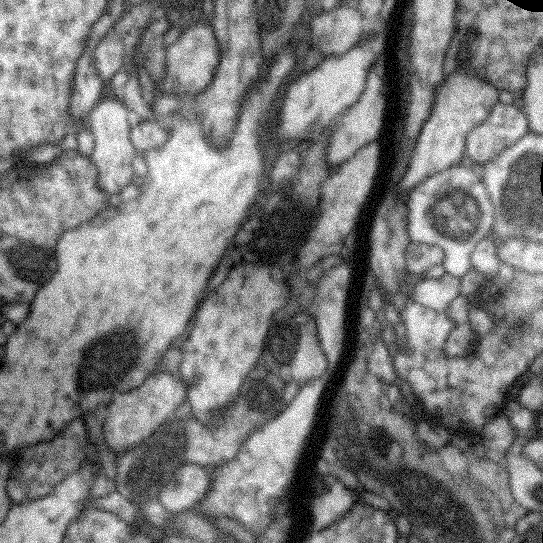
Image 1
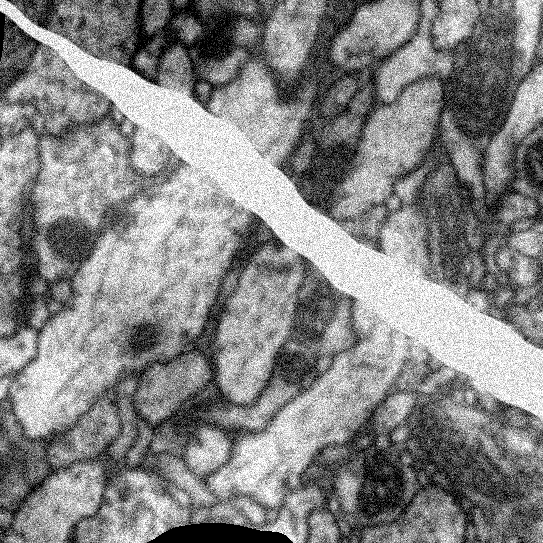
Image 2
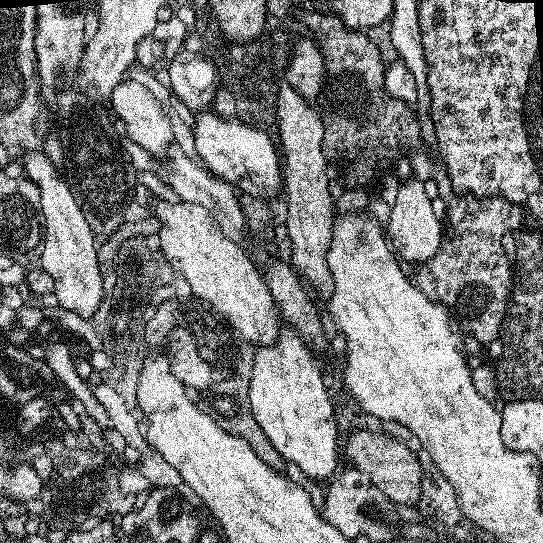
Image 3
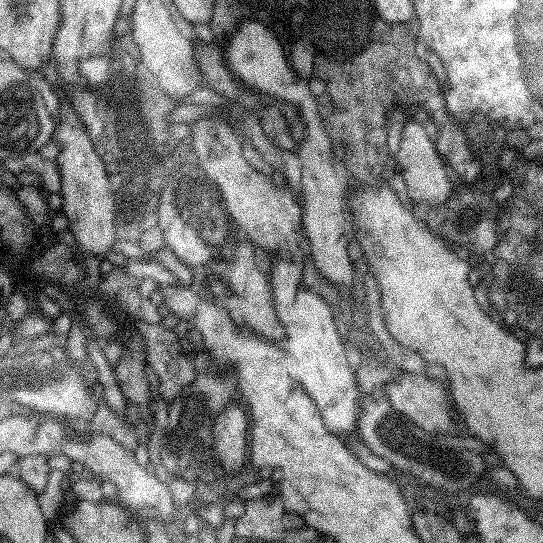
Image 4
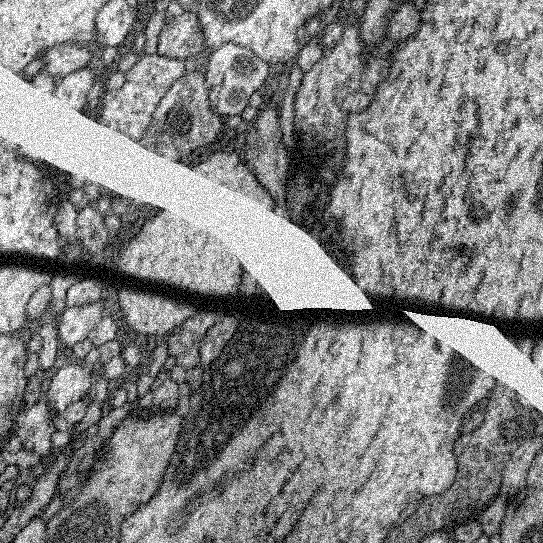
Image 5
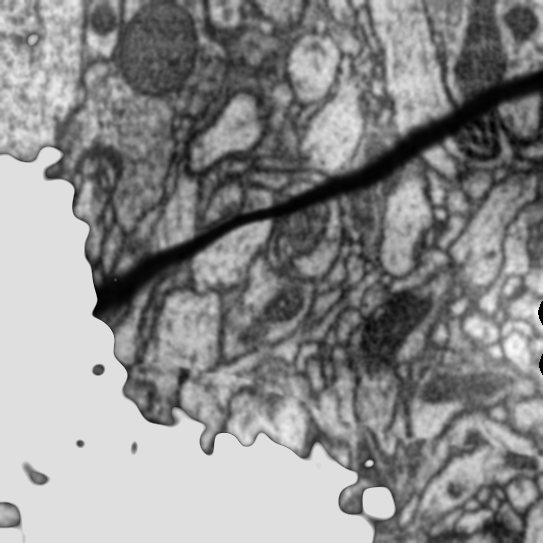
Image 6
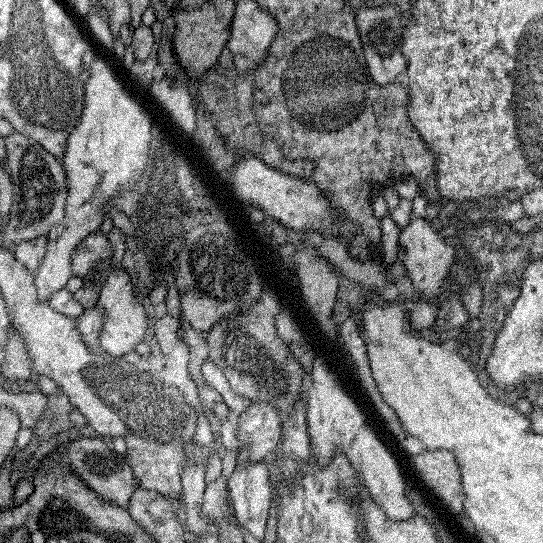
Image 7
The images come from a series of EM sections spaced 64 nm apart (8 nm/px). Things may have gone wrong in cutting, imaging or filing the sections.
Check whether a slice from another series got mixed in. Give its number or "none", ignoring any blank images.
5

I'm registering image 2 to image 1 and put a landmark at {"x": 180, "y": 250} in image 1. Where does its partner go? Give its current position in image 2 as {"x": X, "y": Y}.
{"x": 216, "y": 222}

